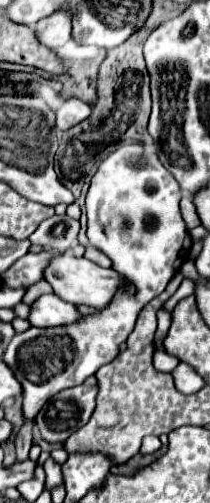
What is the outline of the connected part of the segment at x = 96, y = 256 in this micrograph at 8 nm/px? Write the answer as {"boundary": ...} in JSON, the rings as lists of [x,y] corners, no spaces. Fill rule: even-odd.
{"boundary":[[[87,247],[87,249],[85,249],[85,257],[101,267],[111,268],[111,261],[109,261],[101,251],[95,251],[93,247]]]}

